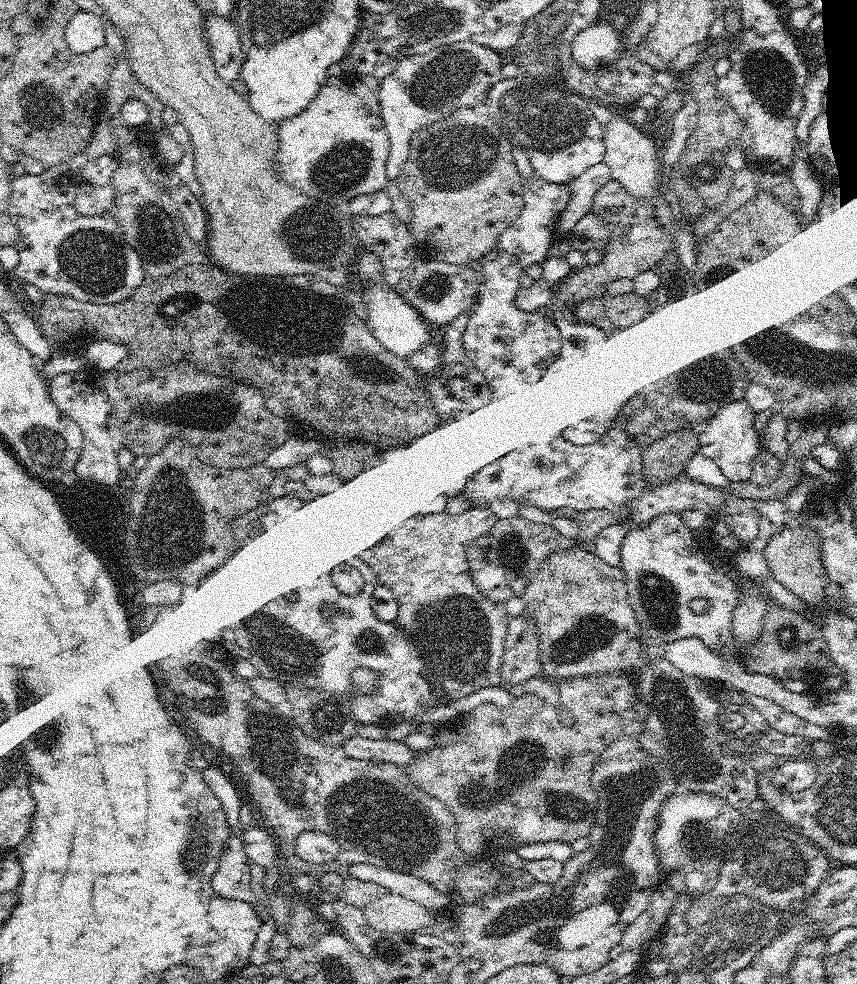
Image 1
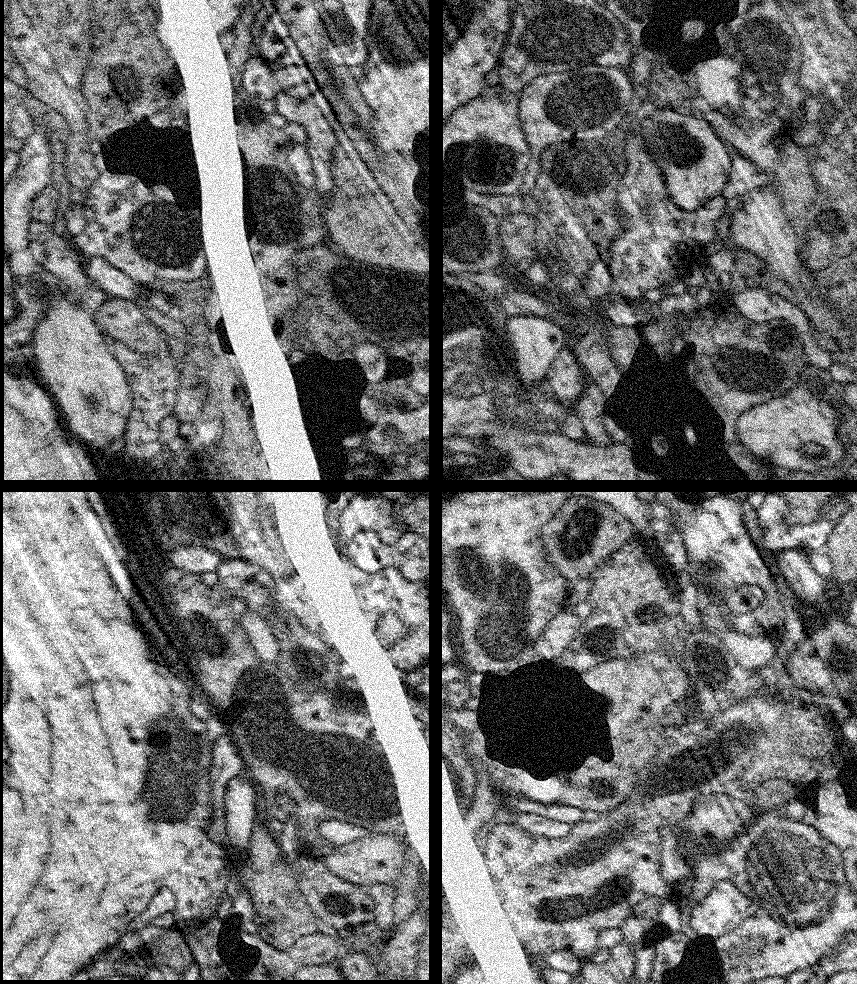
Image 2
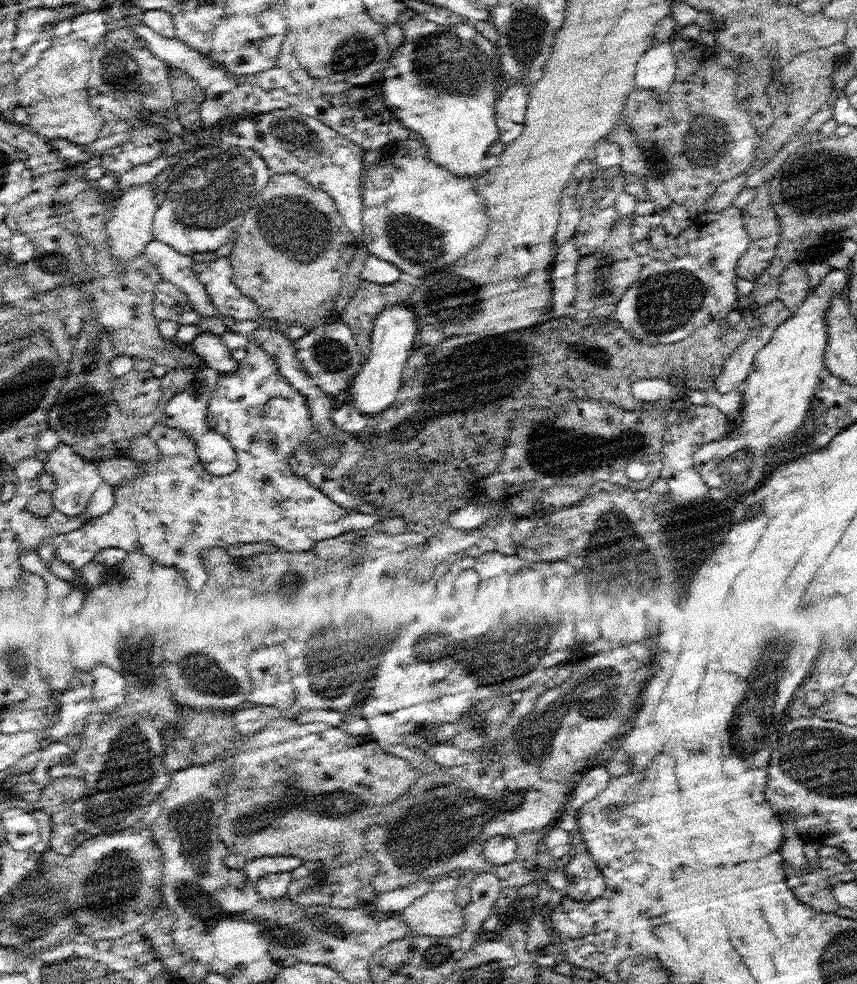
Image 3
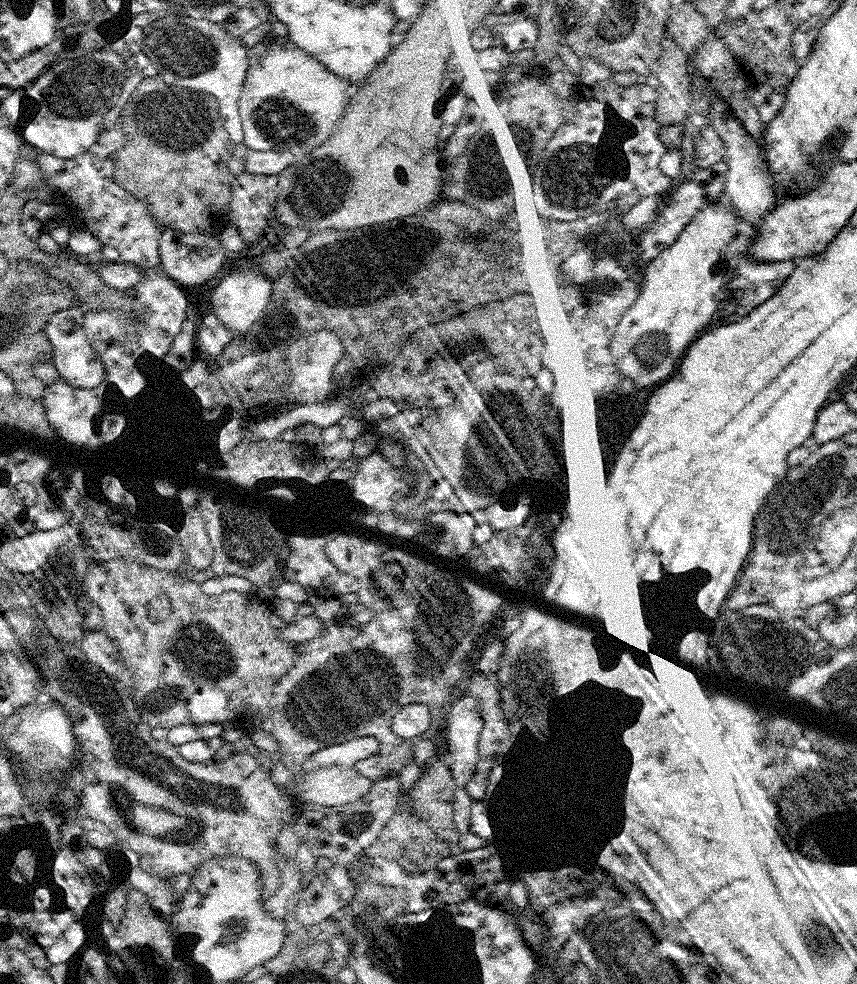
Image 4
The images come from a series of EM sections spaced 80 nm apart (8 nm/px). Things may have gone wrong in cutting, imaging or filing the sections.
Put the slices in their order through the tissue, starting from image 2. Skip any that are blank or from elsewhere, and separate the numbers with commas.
2, 4, 1, 3

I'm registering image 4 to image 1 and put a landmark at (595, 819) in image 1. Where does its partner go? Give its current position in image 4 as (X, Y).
(140, 712)

